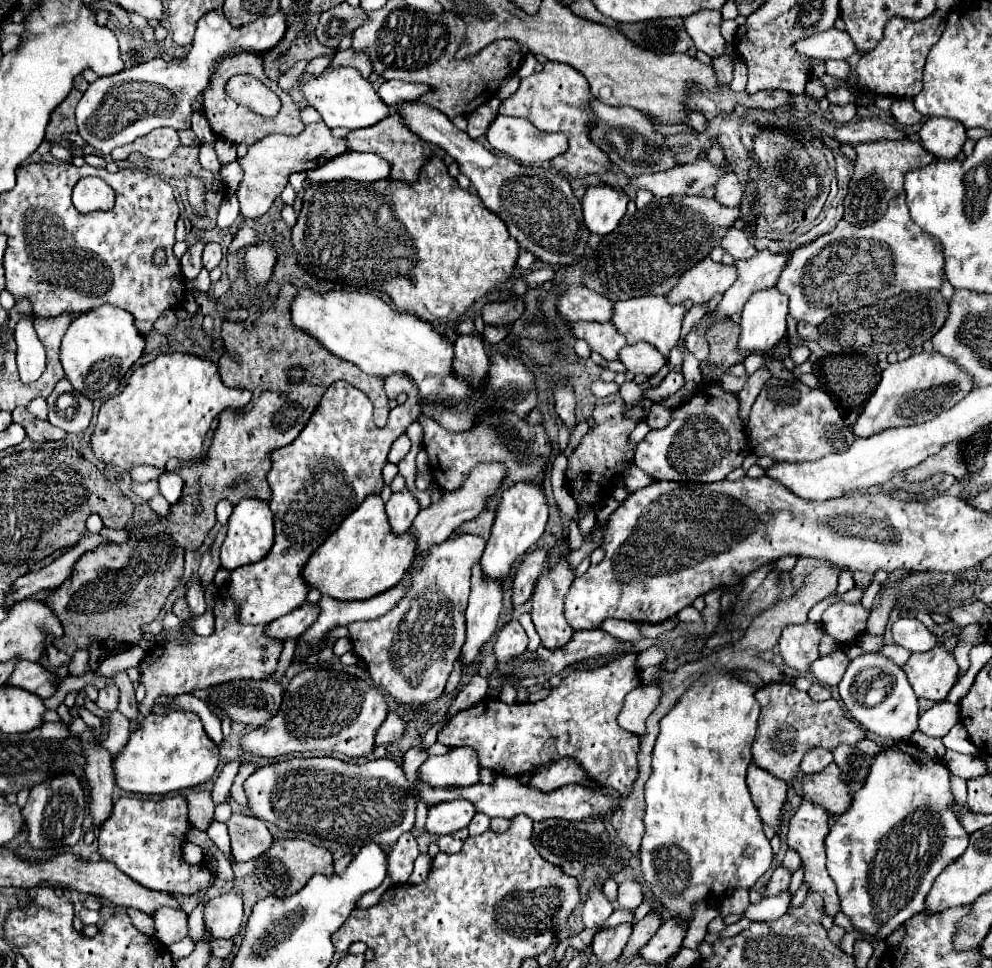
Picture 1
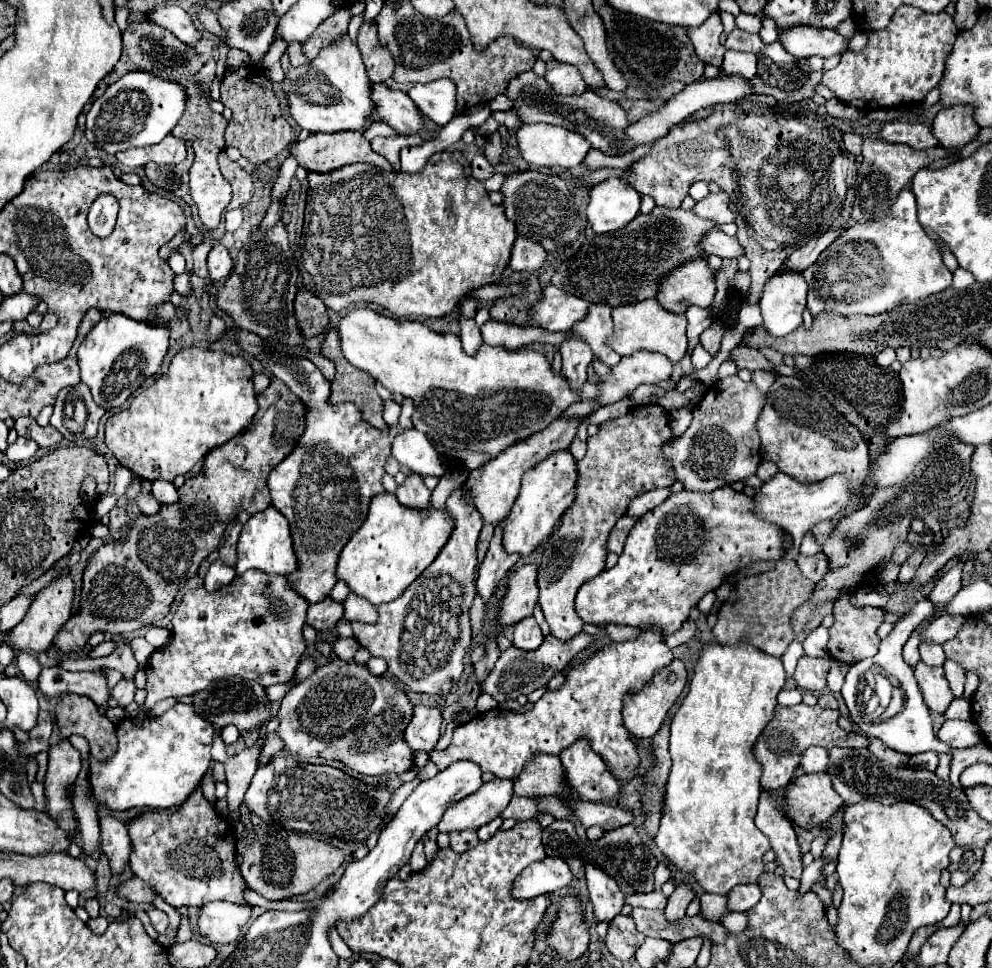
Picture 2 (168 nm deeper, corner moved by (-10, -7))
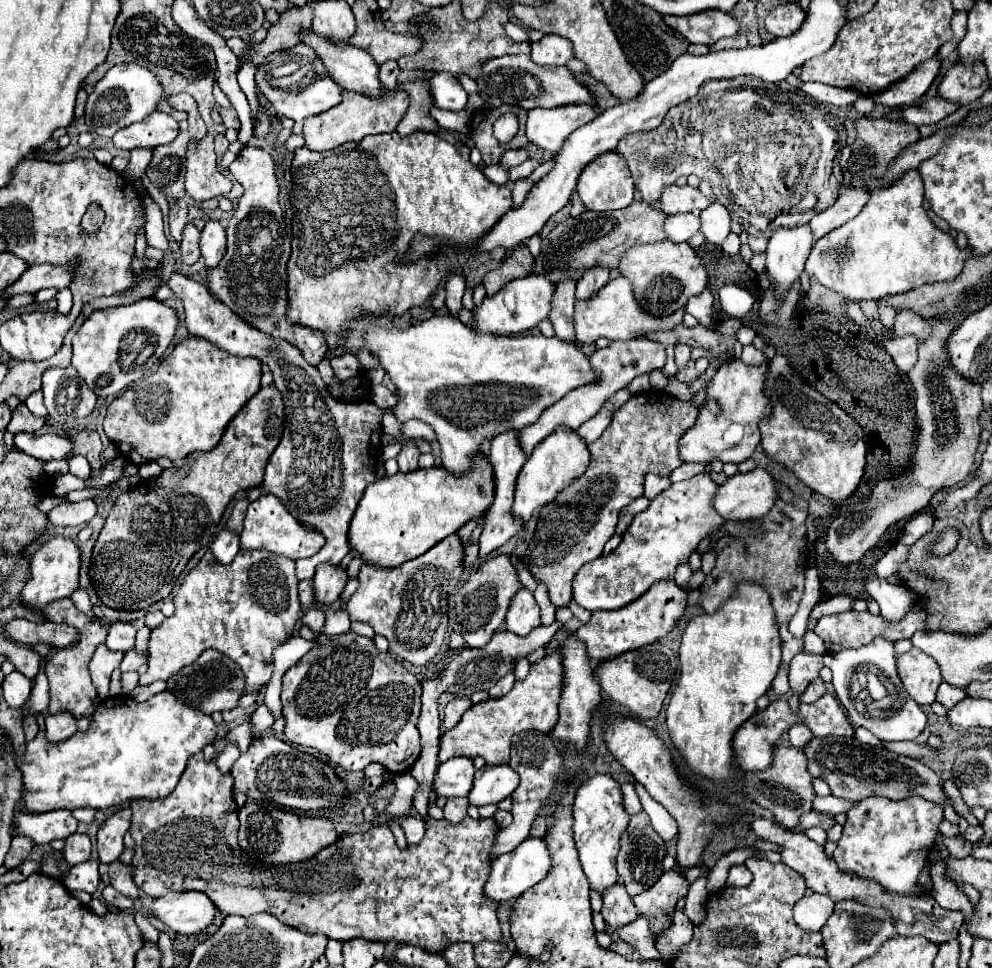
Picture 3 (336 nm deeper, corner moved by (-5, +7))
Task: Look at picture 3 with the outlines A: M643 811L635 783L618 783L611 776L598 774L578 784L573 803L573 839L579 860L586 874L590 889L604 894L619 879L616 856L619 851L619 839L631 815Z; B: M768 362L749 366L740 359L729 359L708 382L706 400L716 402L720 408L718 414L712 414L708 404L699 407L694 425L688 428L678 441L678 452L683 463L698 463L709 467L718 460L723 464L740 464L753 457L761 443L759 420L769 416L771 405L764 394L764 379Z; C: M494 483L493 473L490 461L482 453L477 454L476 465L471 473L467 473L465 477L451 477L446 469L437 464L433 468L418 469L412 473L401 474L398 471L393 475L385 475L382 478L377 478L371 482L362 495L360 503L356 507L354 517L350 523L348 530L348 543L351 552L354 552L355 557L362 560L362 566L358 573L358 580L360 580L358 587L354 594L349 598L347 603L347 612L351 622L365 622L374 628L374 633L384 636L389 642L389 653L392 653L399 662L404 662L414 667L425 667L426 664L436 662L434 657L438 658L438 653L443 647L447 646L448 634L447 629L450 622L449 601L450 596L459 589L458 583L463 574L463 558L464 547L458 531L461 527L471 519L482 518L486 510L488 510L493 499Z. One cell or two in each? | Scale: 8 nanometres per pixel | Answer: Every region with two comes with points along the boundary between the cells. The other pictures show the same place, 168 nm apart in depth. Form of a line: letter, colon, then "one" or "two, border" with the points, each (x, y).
A: two, border (621, 784), (619, 787), (621, 806), (630, 815)
B: one
C: two, border (456, 533), (450, 533), (426, 551), (395, 567), (379, 567), (363, 563)

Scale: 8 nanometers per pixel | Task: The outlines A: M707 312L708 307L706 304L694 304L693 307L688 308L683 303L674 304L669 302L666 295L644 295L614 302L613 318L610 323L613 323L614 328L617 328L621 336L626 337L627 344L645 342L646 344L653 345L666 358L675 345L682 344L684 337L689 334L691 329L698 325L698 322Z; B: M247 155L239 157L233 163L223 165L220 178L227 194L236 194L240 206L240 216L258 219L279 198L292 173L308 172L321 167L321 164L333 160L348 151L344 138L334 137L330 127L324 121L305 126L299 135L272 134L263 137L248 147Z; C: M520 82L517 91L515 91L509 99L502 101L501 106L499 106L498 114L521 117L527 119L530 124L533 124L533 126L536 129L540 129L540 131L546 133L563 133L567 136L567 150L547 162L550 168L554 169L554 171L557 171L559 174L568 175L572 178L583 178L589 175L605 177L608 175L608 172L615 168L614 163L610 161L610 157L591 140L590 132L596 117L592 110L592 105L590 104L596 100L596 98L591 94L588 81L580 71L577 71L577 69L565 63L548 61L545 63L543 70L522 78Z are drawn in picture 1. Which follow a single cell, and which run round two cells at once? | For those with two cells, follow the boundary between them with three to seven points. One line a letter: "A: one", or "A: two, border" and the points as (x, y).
A: two, border (690, 308), (682, 320), (678, 343)
B: two, border (236, 159), (242, 172), (236, 193)
C: one

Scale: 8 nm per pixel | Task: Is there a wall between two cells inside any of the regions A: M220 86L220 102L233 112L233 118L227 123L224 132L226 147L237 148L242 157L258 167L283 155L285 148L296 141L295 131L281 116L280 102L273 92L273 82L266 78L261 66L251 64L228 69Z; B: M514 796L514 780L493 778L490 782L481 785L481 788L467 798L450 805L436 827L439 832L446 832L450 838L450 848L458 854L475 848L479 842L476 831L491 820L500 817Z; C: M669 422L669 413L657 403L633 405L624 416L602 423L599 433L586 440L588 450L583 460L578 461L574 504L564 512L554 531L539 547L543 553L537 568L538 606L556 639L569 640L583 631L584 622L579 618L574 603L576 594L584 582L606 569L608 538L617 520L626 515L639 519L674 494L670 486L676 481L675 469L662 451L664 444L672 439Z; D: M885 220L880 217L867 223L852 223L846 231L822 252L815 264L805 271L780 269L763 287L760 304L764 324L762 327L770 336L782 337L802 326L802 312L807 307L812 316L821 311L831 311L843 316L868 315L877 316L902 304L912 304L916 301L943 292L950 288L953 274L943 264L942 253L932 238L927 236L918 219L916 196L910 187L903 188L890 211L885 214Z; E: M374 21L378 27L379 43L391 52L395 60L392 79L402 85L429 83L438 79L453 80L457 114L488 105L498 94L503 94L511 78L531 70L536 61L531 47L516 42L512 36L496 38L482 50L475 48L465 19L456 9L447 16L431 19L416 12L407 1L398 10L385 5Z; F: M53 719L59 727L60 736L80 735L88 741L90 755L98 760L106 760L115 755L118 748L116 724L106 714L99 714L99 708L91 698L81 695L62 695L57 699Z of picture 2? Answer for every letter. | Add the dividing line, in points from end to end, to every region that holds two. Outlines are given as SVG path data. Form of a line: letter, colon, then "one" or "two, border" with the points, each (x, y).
A: one
B: two, border (475, 831), (465, 828), (448, 833)
C: two, border (669, 487), (658, 487), (637, 495), (629, 503), (626, 514)
D: two, border (803, 271), (802, 276), (807, 284), (806, 306)
E: one
F: one

